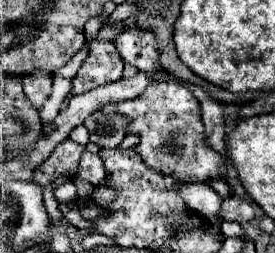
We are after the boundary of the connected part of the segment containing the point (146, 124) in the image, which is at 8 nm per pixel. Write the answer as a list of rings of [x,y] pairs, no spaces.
[[[153,79],[143,95],[115,103],[115,111],[129,119],[127,133],[139,135],[135,151],[141,155],[147,167],[165,171],[181,183],[209,183],[213,177],[225,177],[229,169],[227,161],[207,145],[205,127],[199,115],[199,103],[183,85]]]

